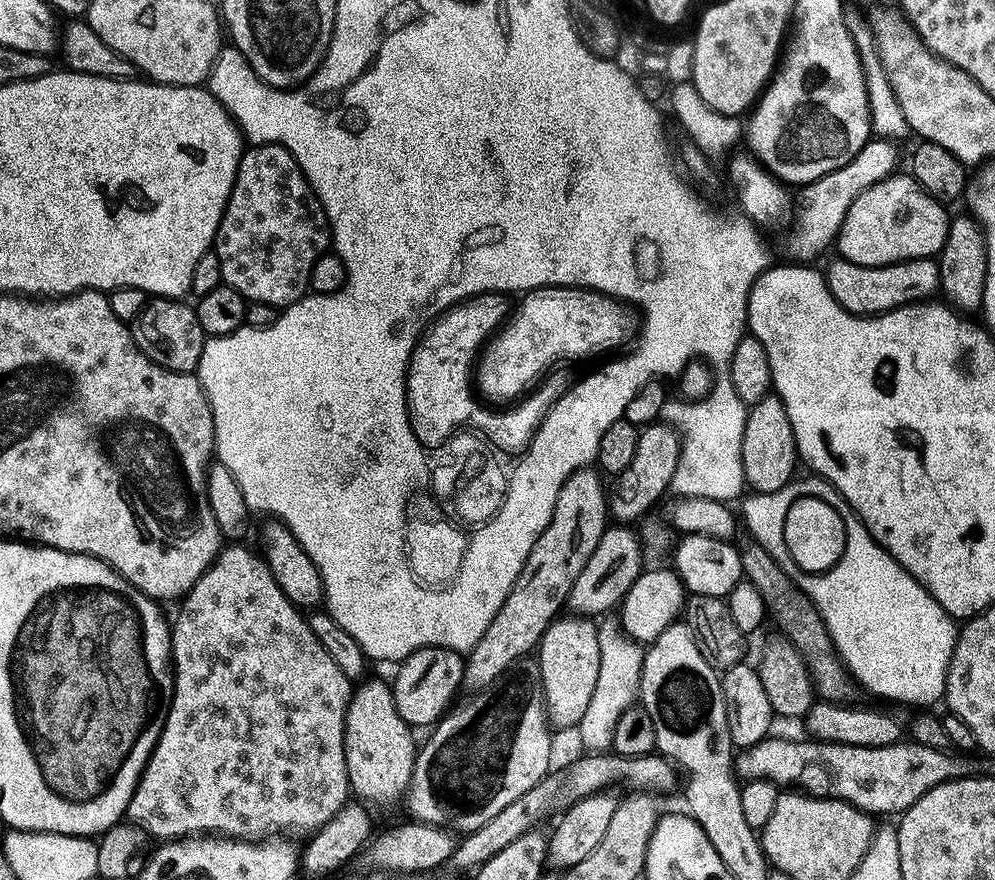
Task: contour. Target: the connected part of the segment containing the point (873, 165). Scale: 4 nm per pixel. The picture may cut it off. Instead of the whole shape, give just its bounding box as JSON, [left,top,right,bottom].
[788,138,900,262]

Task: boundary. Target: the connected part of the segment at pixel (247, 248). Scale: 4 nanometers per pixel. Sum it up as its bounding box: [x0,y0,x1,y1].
[214,144,330,308]

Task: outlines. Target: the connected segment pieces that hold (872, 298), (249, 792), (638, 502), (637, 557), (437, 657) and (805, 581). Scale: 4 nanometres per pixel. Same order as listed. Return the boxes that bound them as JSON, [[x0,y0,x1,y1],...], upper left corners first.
[[826,258,940,316],[127,542,353,841],[610,422,680,520],[567,526,643,618],[391,648,465,729],[742,474,958,704]]

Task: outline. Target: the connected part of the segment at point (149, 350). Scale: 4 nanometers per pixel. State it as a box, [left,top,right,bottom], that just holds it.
[130,296,206,373]

